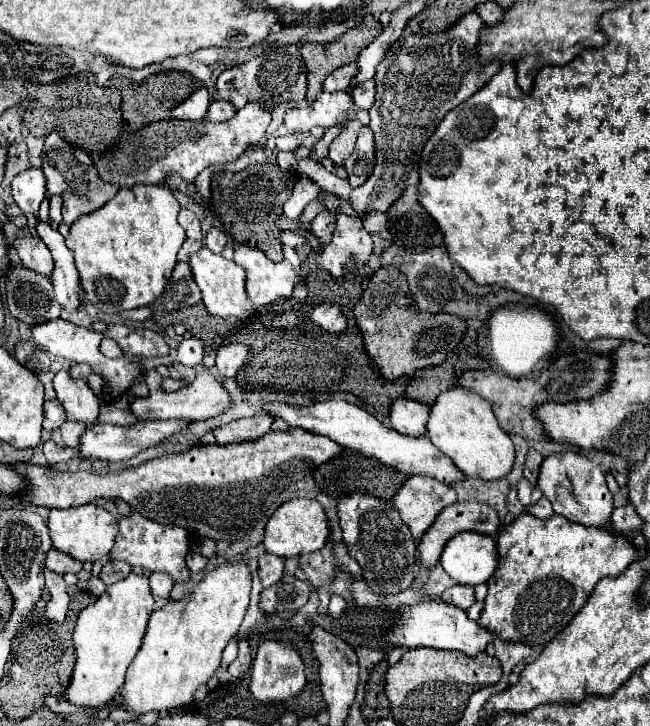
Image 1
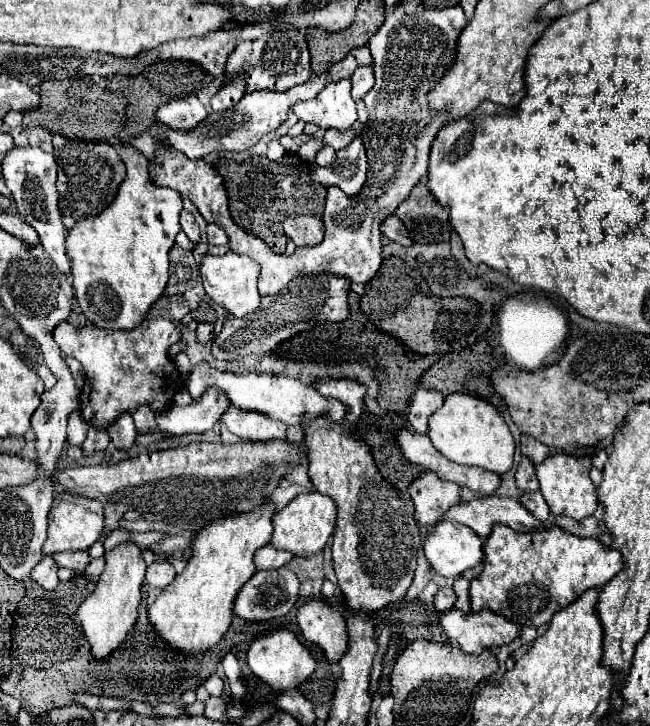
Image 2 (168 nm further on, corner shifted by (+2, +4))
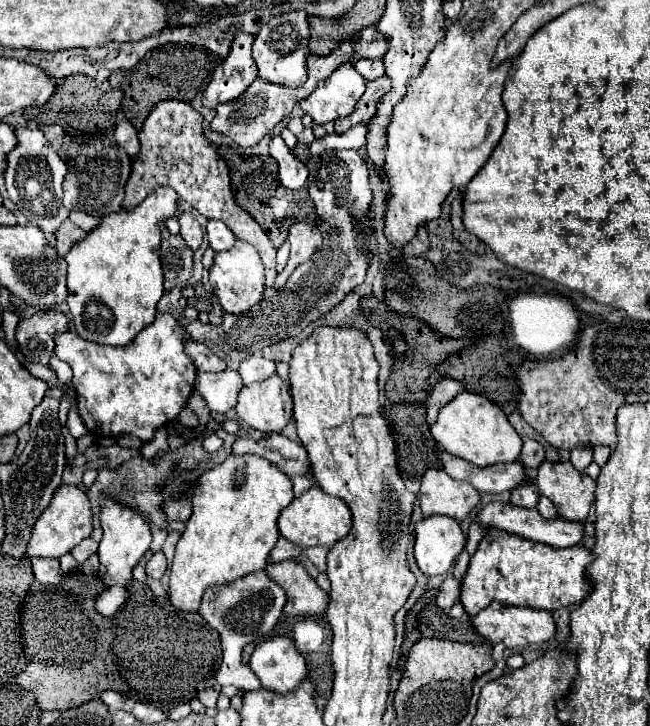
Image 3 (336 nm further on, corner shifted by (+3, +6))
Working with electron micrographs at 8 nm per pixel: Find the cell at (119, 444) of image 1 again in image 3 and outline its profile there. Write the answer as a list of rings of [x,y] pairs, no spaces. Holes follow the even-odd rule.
[[[220,371],[220,373],[198,373],[194,389],[206,401],[210,413],[224,415],[236,405],[236,395],[242,389],[242,379],[238,371]]]

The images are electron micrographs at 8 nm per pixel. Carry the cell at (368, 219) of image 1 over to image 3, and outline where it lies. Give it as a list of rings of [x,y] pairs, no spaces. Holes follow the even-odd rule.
[[[418,227],[418,231],[412,237],[412,241],[406,243],[406,249],[412,255],[422,255],[428,249],[428,231],[424,227]]]

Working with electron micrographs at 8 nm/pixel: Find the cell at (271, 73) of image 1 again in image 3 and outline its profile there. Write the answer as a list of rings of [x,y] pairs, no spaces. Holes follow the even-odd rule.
[[[302,9],[290,11],[290,13],[280,13],[280,15],[272,17],[270,23],[266,23],[258,31],[254,45],[252,45],[252,55],[258,65],[258,77],[262,81],[270,81],[270,83],[286,85],[286,87],[304,85],[306,57],[310,55],[308,53],[308,39],[310,39],[308,15]]]

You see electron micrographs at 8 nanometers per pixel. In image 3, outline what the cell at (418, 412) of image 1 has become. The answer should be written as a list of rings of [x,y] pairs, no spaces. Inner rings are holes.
[[[442,379],[442,381],[438,381],[438,385],[434,385],[434,389],[430,391],[430,397],[426,401],[426,421],[428,421],[428,425],[434,425],[434,421],[438,417],[438,411],[448,401],[452,401],[460,391],[464,391],[464,387],[454,379]]]

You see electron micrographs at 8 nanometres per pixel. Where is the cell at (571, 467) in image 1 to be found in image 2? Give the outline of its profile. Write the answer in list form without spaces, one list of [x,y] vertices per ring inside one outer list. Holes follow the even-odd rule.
[[[565,453],[551,455],[541,465],[537,465],[537,479],[541,485],[541,493],[555,515],[567,515],[573,519],[591,517],[599,505],[597,501],[597,487],[589,479],[591,459],[589,457],[573,457]]]

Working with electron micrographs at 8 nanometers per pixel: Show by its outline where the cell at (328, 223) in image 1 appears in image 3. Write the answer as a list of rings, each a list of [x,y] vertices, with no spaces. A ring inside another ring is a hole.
[[[294,223],[290,227],[288,241],[292,245],[290,259],[288,259],[286,271],[276,279],[276,287],[282,287],[286,283],[286,279],[290,277],[292,269],[296,269],[300,263],[306,263],[316,253],[316,249],[322,247],[324,235],[322,235],[318,225],[312,225],[312,223]]]

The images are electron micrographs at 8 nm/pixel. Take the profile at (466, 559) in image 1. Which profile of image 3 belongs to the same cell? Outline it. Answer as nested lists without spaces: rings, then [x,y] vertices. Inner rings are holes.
[[[432,515],[416,523],[414,557],[422,573],[444,575],[466,547],[466,535],[452,517]]]

